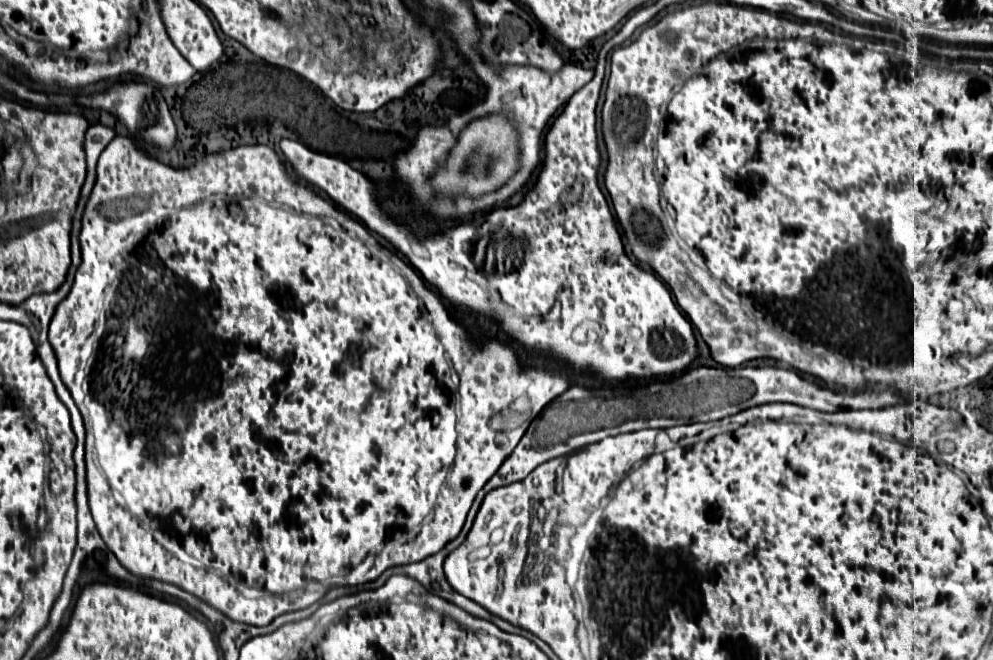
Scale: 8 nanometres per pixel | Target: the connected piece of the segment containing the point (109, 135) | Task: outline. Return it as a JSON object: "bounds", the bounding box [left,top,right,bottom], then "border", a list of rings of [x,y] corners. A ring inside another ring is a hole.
{"bounds":[81,124,115,196],"border":[[[95,124],[89,126],[89,130],[85,132],[85,156],[87,156],[87,180],[83,184],[81,196],[89,196],[91,188],[95,184],[95,166],[97,166],[97,158],[99,154],[105,150],[105,146],[115,138],[115,132],[107,126]]]}

